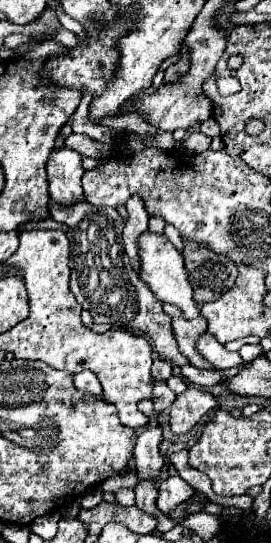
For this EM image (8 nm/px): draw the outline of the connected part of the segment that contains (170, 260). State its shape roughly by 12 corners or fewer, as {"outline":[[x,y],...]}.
{"outline":[[164,234],[140,236],[140,278],[186,320],[200,316],[182,254]]}

